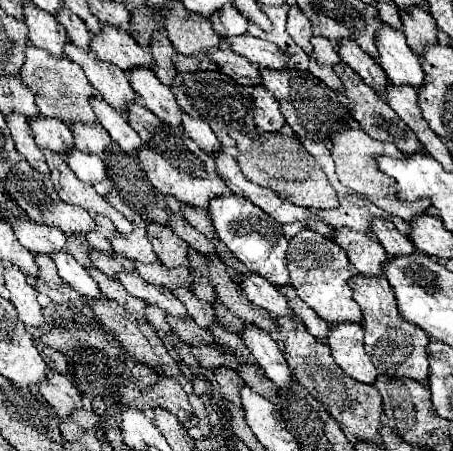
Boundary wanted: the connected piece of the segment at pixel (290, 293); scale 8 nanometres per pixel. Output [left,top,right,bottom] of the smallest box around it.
[279,284,329,342]

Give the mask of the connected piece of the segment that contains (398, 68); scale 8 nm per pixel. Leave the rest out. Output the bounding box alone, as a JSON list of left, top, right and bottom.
[377,24,425,90]

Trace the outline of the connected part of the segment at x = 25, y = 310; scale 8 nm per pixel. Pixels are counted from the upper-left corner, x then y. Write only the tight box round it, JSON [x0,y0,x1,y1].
[5,266,45,328]

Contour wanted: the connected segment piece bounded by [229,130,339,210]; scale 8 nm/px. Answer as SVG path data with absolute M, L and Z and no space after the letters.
M231 130L229 136L237 140L237 164L241 172L255 184L271 188L275 194L281 198L287 198L289 202L305 208L337 208L337 192L329 184L325 172L317 168L317 162L313 156L305 150L305 146L295 138L285 132L277 134L261 134L259 138L251 138L243 132Z

